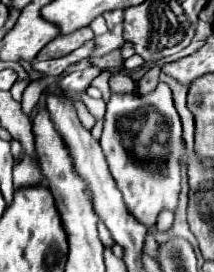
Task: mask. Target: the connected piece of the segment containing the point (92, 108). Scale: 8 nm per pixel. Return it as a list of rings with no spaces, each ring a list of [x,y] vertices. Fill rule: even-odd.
[[[66,91],[66,95],[68,97],[74,97],[74,99],[82,99],[84,103],[86,103],[86,107],[88,107],[88,111],[94,115],[94,119],[96,121],[100,121],[102,117],[104,117],[104,101],[102,99],[92,99],[92,97],[88,97],[86,93],[76,93],[76,91]]]

